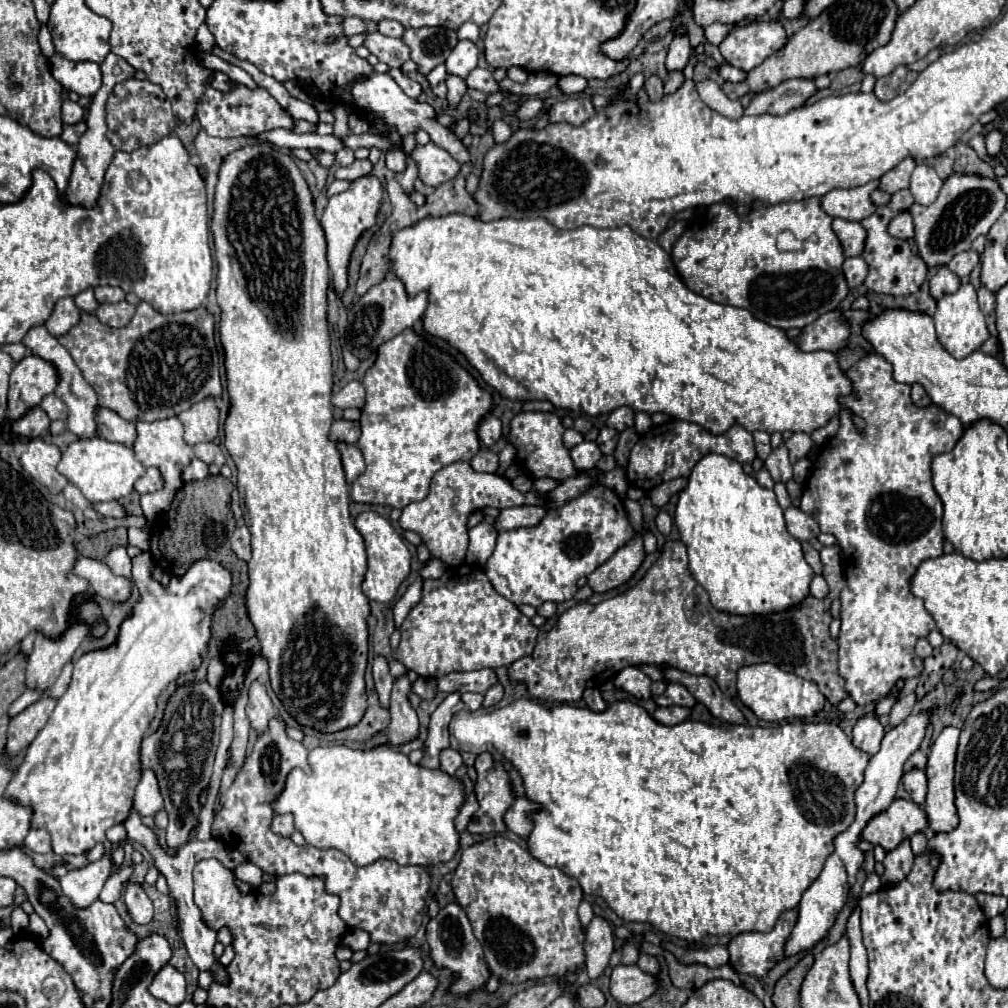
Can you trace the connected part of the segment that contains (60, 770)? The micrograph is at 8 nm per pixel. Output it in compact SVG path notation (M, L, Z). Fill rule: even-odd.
M151 556L133 558L131 576L141 592L141 598L133 608L131 618L121 624L117 644L107 650L83 654L75 662L67 692L57 700L49 722L27 748L21 766L15 770L5 790L7 800L33 806L31 828L45 828L49 832L55 854L85 854L97 842L105 842L107 828L121 824L127 818L131 812L135 786L141 778L139 746L143 732L155 714L157 696L179 674L189 672L201 664L201 652L207 652L211 638L213 610L231 590L229 570L211 560L193 562L185 576L173 576L169 586L161 586L153 580L153 568Z

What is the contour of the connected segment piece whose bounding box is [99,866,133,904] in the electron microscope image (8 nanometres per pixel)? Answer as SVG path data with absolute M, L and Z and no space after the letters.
M123 866L121 870L113 872L113 874L109 876L109 880L105 882L105 886L103 886L101 894L99 894L99 900L101 900L101 902L107 902L107 904L109 904L109 902L115 902L115 900L119 898L119 892L121 892L121 888L123 888L123 882L127 882L131 874L133 874L133 868L131 868L131 866Z

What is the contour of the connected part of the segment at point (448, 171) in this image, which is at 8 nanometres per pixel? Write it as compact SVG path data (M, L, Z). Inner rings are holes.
M433 142L423 146L417 144L409 156L417 164L419 180L425 186L435 188L459 174L459 162L447 150L435 146Z

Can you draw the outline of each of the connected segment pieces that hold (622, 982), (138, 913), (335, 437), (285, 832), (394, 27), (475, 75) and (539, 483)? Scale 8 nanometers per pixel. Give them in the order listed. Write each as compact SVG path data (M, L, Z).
M615 966L609 992L623 1006L635 1006L657 990L657 980L639 970L639 966Z
M127 884L125 904L135 924L149 924L153 918L153 904L139 884Z
M335 420L329 432L329 440L347 442L347 444L355 444L359 436L361 436L359 422L347 422L347 420Z
M275 814L271 830L275 834L281 834L281 836L291 836L295 830L293 828L293 814Z
M381 20L379 22L379 32L383 34L383 36L393 36L393 38L401 38L403 36L403 26L399 24L399 22L395 22L395 20Z
M475 68L475 70L467 76L465 82L467 82L469 88L477 88L477 90L481 90L481 92L485 92L485 94L495 94L495 92L499 92L499 82L493 78L491 70L487 70L487 68Z
M541 478L534 480L532 488L540 494L545 494L556 488L561 481L553 480L551 478Z

